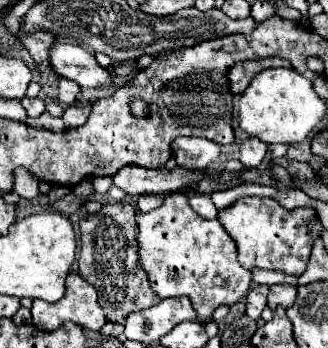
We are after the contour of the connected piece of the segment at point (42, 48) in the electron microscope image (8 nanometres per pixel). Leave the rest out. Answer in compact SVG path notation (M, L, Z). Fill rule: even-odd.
M18 34L18 40L26 46L26 50L30 52L30 56L34 58L36 64L42 64L48 60L48 50L50 44L54 44L54 36L48 34Z

